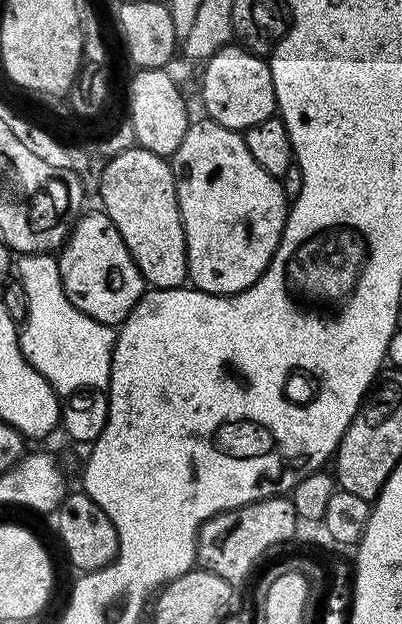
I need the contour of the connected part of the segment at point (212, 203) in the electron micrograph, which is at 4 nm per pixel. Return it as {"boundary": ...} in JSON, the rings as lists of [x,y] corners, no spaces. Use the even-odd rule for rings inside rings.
{"boundary":[[[201,117],[197,123],[196,120],[189,122],[186,137],[182,137],[182,145],[178,145],[178,149],[170,157],[170,162],[172,164],[172,176],[176,178],[176,196],[184,226],[184,240],[188,250],[188,277],[191,286],[197,291],[205,291],[211,295],[236,295],[247,287],[253,287],[258,281],[258,277],[262,277],[262,273],[270,265],[270,261],[280,244],[280,238],[284,232],[284,223],[288,219],[290,203],[287,198],[284,200],[284,187],[280,184],[283,182],[277,176],[266,173],[266,169],[262,169],[262,165],[258,165],[258,161],[254,161],[250,149],[246,149],[246,141],[241,132],[218,125],[214,120],[207,117]]]}

